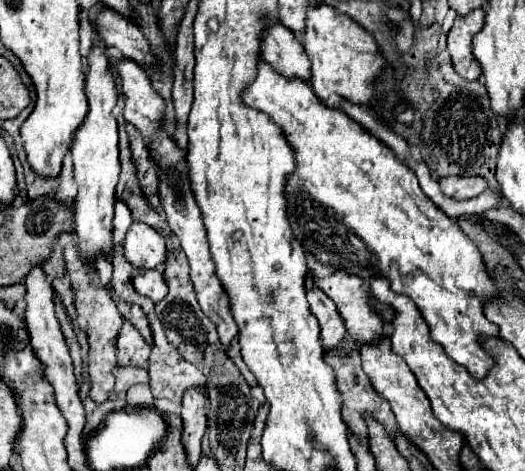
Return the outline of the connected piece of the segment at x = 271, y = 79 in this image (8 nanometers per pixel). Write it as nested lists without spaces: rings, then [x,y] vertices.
[[[265,60],[257,62],[257,76],[241,92],[245,106],[267,114],[281,130],[287,144],[295,154],[295,170],[285,180],[287,220],[293,228],[295,240],[315,256],[321,264],[331,264],[351,276],[363,280],[363,288],[373,278],[387,278],[391,290],[409,296],[423,320],[431,330],[431,338],[439,342],[447,356],[465,366],[477,380],[485,378],[495,366],[493,356],[485,350],[483,340],[499,336],[499,328],[485,318],[485,300],[497,296],[499,290],[493,284],[481,254],[459,230],[457,222],[445,216],[421,190],[417,176],[411,168],[401,164],[397,156],[381,140],[371,136],[361,124],[349,118],[339,108],[331,108],[313,94],[309,84],[301,78],[287,78],[273,70]]]

